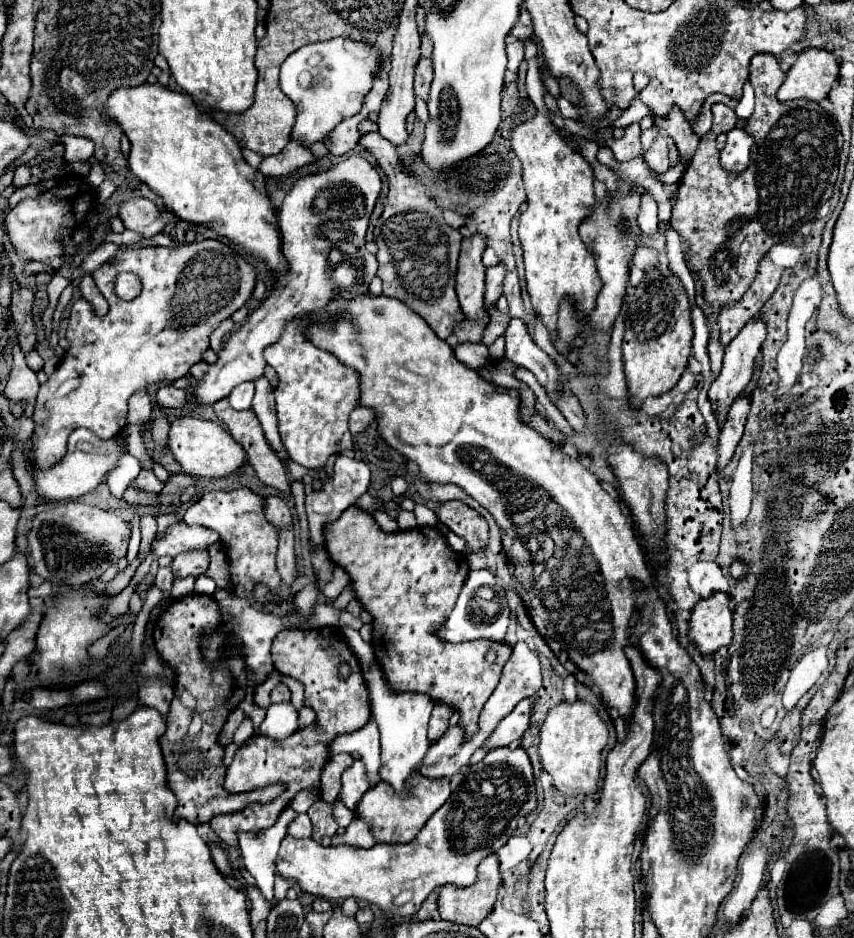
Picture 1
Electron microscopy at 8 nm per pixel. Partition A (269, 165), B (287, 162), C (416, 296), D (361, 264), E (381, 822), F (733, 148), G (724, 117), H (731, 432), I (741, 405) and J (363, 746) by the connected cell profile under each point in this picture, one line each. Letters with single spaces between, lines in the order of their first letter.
A B
C
D
E
F
G
H I
J

